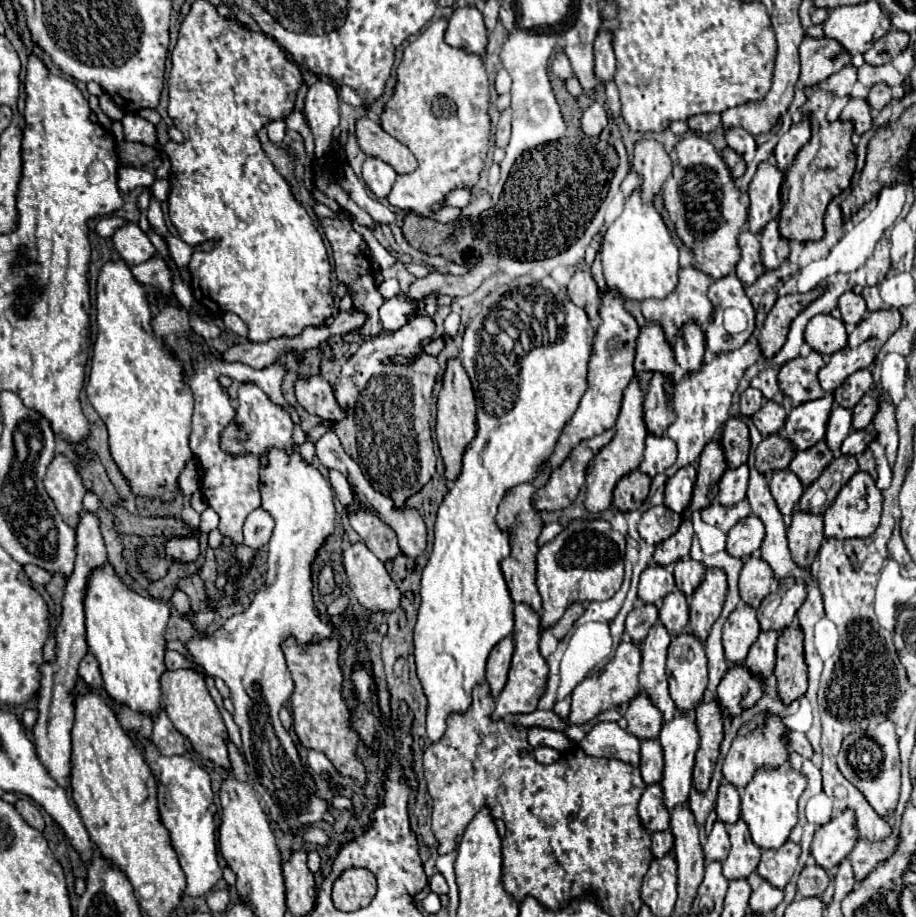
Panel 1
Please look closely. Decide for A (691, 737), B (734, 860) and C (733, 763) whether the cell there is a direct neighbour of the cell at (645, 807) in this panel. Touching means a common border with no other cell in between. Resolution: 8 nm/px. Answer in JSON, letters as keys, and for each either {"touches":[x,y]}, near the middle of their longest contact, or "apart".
{"A":{"touches":[663,797]},"B":"apart","C":"apart"}

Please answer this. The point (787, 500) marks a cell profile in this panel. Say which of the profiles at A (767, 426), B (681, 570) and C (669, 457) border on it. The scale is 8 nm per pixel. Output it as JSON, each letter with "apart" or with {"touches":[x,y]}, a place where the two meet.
{"A":"apart","B":"apart","C":"apart"}

